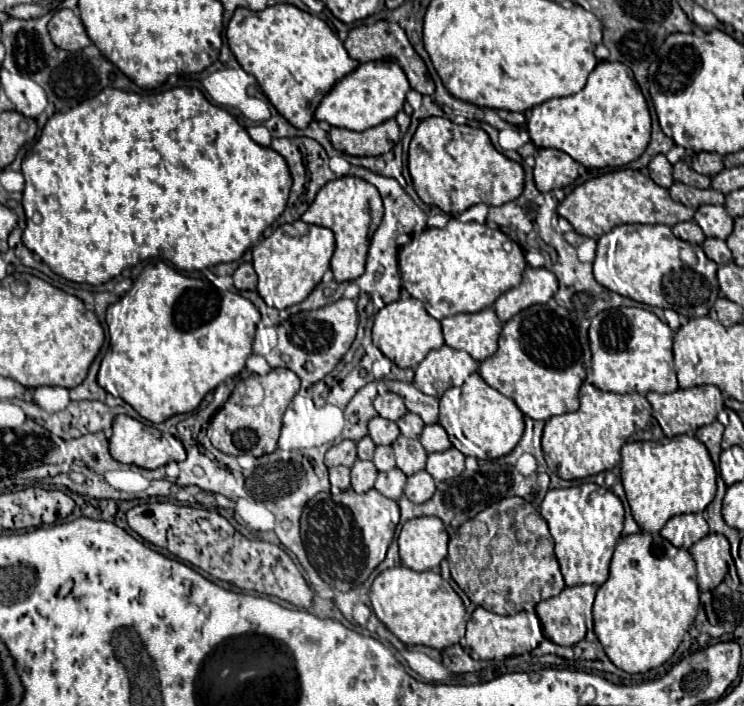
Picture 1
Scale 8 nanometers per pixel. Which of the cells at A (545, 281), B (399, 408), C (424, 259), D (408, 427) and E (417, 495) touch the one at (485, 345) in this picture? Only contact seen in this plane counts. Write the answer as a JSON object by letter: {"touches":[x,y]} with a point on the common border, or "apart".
{"A":{"touches":[497,315]},"B":"apart","C":{"touches":[466,312]},"D":"apart","E":"apart"}

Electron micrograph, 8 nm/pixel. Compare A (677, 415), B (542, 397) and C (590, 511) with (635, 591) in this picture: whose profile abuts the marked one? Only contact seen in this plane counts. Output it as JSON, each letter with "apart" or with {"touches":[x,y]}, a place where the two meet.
{"A":"apart","B":"apart","C":{"touches":[610,562]}}

